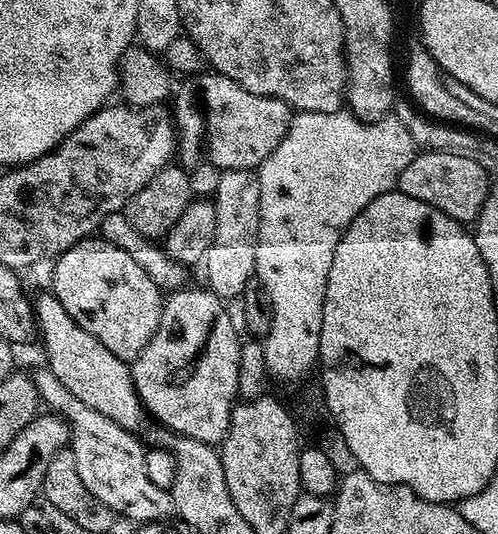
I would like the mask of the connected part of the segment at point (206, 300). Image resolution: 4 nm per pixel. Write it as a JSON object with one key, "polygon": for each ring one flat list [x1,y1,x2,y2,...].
{"polygon":[[208,288,189,289,176,289,164,299,155,336,151,336,147,348,143,348,143,352,132,359,133,383,148,415,166,430,216,447,227,436,233,408,239,401,237,390,242,339,237,338,233,318,225,311,226,303,219,295]]}

